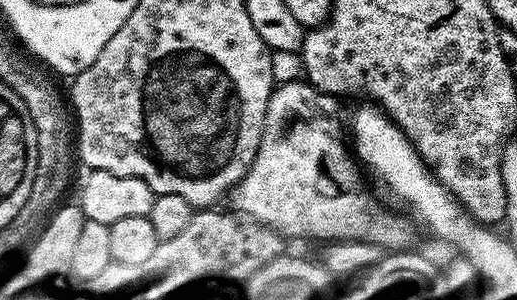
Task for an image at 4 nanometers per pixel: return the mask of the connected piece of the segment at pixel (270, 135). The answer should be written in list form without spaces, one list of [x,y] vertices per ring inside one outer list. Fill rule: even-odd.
[[[302,79],[275,88],[270,96],[266,130],[256,159],[244,179],[232,190],[233,208],[243,218],[272,227],[286,239],[310,236],[319,243],[367,241],[368,244],[379,244],[387,251],[409,250],[413,246],[410,244],[414,241],[415,222],[381,209],[370,198],[369,191],[362,186],[351,146],[342,142],[342,125],[338,122],[338,105],[334,101],[337,100],[331,94],[320,92]]]

